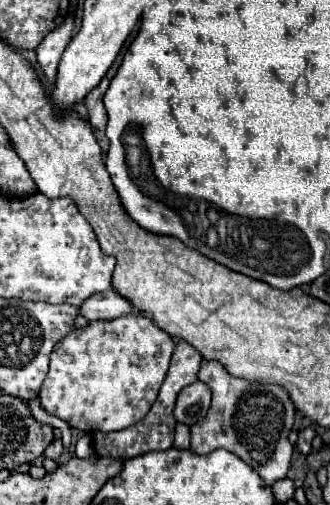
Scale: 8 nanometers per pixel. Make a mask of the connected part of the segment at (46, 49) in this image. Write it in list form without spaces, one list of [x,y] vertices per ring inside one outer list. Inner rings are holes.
[[[69,16],[59,30],[53,30],[51,34],[47,34],[47,38],[43,38],[43,42],[37,46],[37,62],[41,66],[43,76],[47,78],[47,82],[55,82],[55,74],[57,74],[57,64],[61,60],[61,54],[65,52],[69,40],[73,36],[73,18]]]

